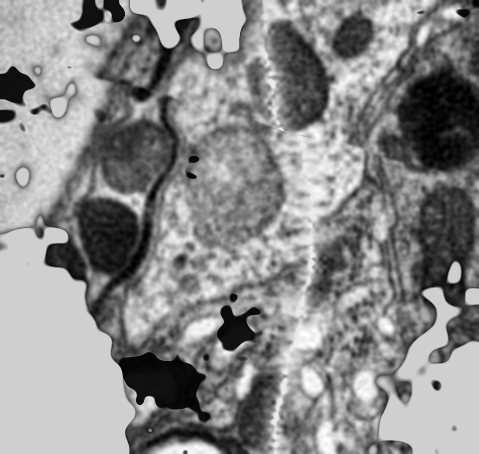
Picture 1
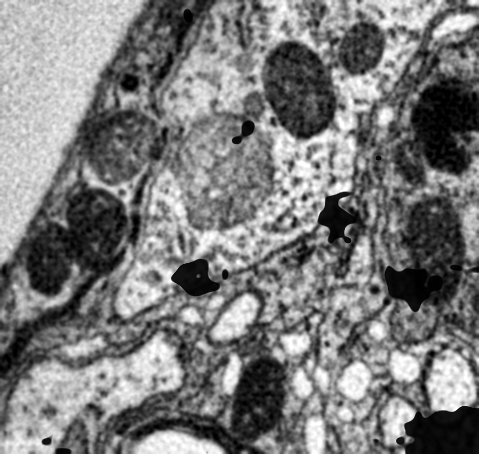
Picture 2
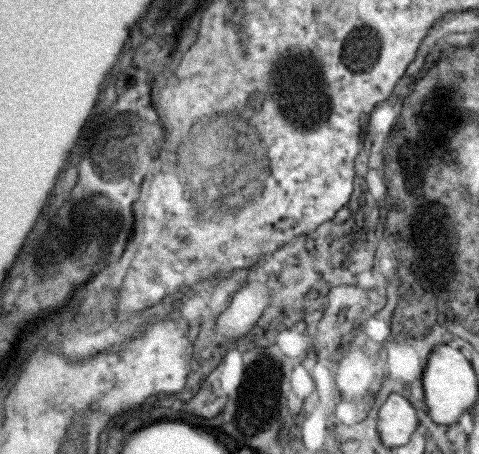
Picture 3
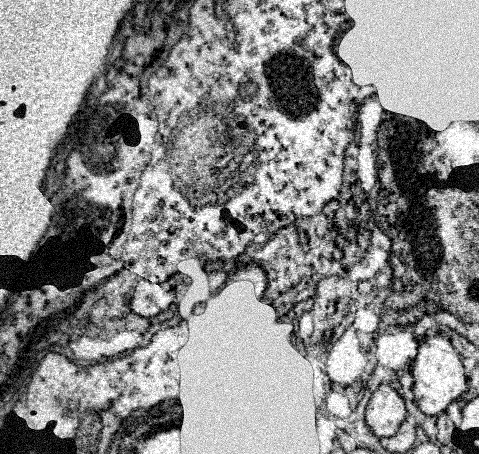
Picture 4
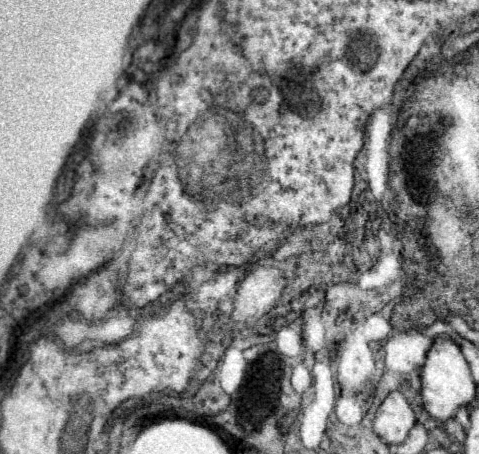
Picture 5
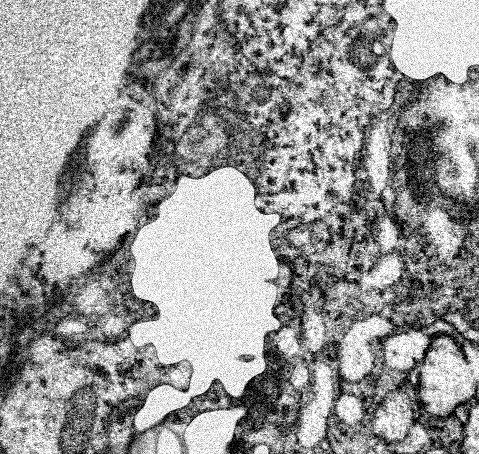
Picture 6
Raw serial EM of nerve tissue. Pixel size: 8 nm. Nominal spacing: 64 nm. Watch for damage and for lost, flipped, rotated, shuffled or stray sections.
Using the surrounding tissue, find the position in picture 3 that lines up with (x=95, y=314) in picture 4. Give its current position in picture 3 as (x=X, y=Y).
(x=85, y=306)

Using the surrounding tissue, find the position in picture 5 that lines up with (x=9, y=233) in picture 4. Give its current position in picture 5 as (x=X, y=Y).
(x=0, y=225)

